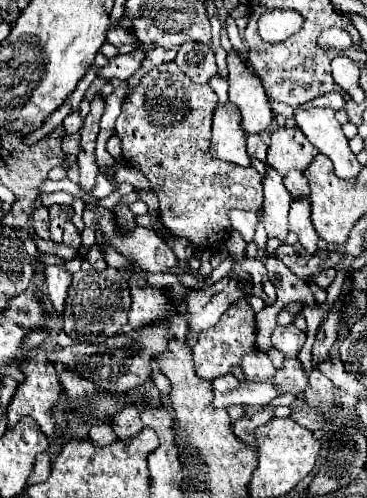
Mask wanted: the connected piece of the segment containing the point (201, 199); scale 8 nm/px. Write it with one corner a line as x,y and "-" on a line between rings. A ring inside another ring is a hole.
175,61
163,63
149,71
139,85
127,95
123,111
115,121
115,135
121,139
123,157
129,167
139,169
149,181
151,189
159,197
161,209
159,215
163,225
177,237
185,237
193,247
213,247
217,245
231,229
227,213
231,209
257,211
263,205
263,187
261,175
253,167
237,167
227,161
217,161
209,153
211,139
211,121
217,107
217,95
209,85
193,83

